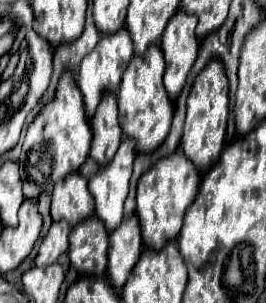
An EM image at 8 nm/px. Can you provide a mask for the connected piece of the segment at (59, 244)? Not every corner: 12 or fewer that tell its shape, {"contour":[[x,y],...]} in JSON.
{"contour":[[52,223],[42,239],[36,267],[48,267],[68,249],[72,227]]}

